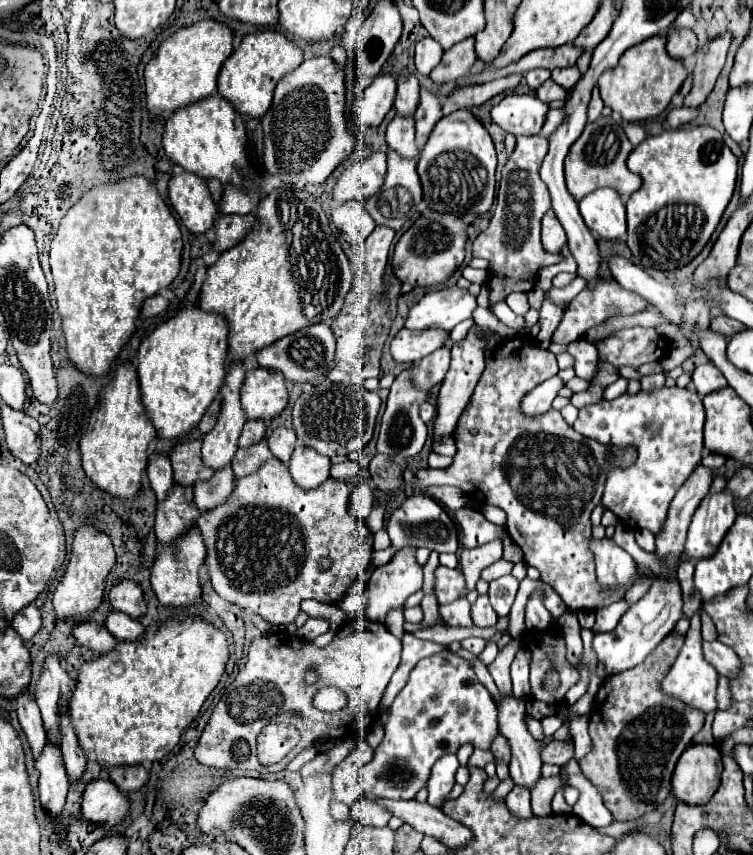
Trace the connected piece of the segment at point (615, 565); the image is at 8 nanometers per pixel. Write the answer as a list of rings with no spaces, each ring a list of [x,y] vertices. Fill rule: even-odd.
[[[591,537],[589,549],[595,555],[597,579],[601,587],[621,587],[631,581],[635,573],[635,561],[615,541],[611,541],[609,537]]]

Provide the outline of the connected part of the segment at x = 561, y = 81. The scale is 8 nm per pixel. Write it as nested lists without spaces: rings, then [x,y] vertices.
[[[577,67],[553,69],[553,71],[551,71],[551,79],[553,79],[557,85],[565,87],[565,91],[571,91],[571,89],[575,87],[575,83],[579,81],[579,77],[581,77],[581,73],[579,73]]]

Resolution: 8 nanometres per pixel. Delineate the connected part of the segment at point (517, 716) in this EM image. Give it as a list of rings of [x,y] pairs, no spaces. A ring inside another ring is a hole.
[[[501,695],[497,703],[499,711],[499,733],[509,741],[511,745],[511,763],[509,771],[517,785],[525,783],[529,789],[533,789],[535,781],[541,777],[541,747],[545,747],[545,741],[537,741],[527,731],[525,723],[525,703],[515,699],[513,695]]]

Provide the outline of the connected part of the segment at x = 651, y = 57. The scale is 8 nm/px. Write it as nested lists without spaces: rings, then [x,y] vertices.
[[[657,35],[627,49],[621,55],[619,65],[599,77],[599,89],[603,103],[617,111],[625,121],[645,121],[661,115],[667,109],[671,97],[679,91],[685,77],[685,63],[669,57],[665,51],[665,37]]]

